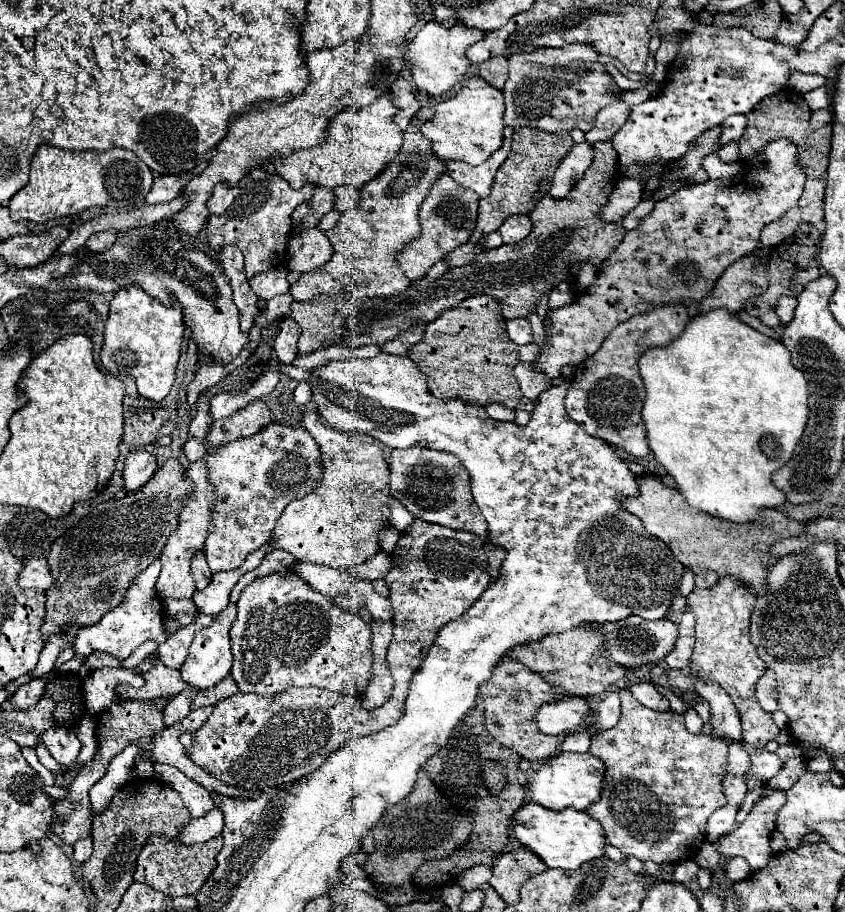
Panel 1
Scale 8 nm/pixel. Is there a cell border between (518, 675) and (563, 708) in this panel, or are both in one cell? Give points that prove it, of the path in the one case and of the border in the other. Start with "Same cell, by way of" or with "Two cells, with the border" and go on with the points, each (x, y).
Two cells, with the border (562, 737), (546, 735), (537, 730), (536, 722), (533, 722), (533, 712), (536, 712), (537, 708), (541, 707), (541, 704), (562, 699), (563, 694)

